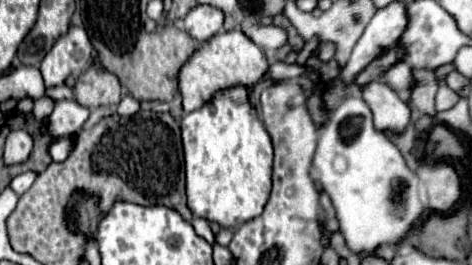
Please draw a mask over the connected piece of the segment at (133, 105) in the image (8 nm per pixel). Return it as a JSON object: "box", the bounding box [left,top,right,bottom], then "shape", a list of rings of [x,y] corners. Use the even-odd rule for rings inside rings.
{"box":[117,95,141,117],"shape":[[[123,95],[121,103],[117,105],[117,113],[119,115],[127,115],[127,117],[135,115],[139,109],[141,109],[141,103],[135,97],[131,97],[131,95]]]}

